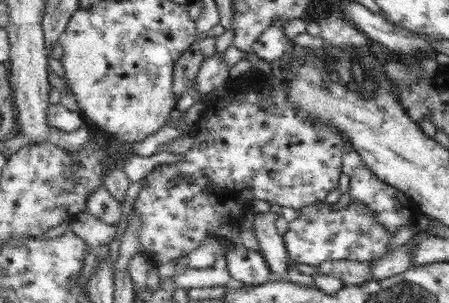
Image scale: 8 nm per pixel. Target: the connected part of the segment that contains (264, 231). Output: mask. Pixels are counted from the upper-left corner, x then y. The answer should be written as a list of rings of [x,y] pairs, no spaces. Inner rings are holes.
[[[273,208],[268,213],[253,213],[252,225],[254,232],[258,236],[259,248],[261,253],[267,259],[272,273],[276,272],[280,279],[285,278],[287,265],[289,263],[289,255],[283,243],[282,233],[276,227],[276,221],[279,218],[279,213],[276,208]]]

